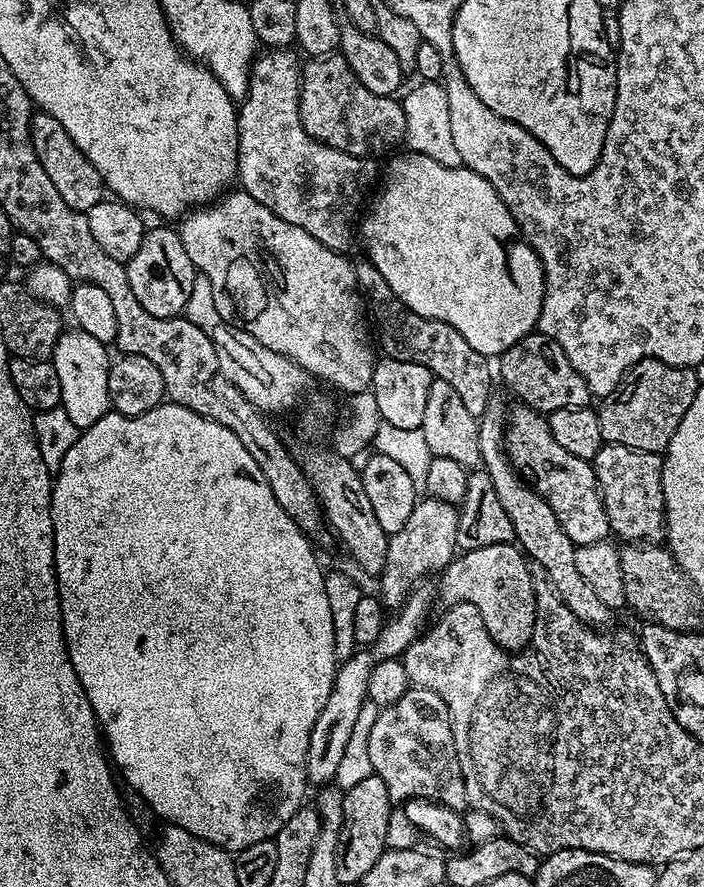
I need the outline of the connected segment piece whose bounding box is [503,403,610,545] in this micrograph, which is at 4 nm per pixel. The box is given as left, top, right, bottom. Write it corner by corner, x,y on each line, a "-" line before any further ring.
517,403
516,409
509,411
504,426
504,451
512,464
512,469
524,483
529,484
537,494
554,510
566,538
574,545
589,544
599,540
608,540
610,529
608,515
604,513
604,504
600,501
600,489
596,487
596,475
591,463
582,458
574,458
550,434
547,419
535,412
527,404

